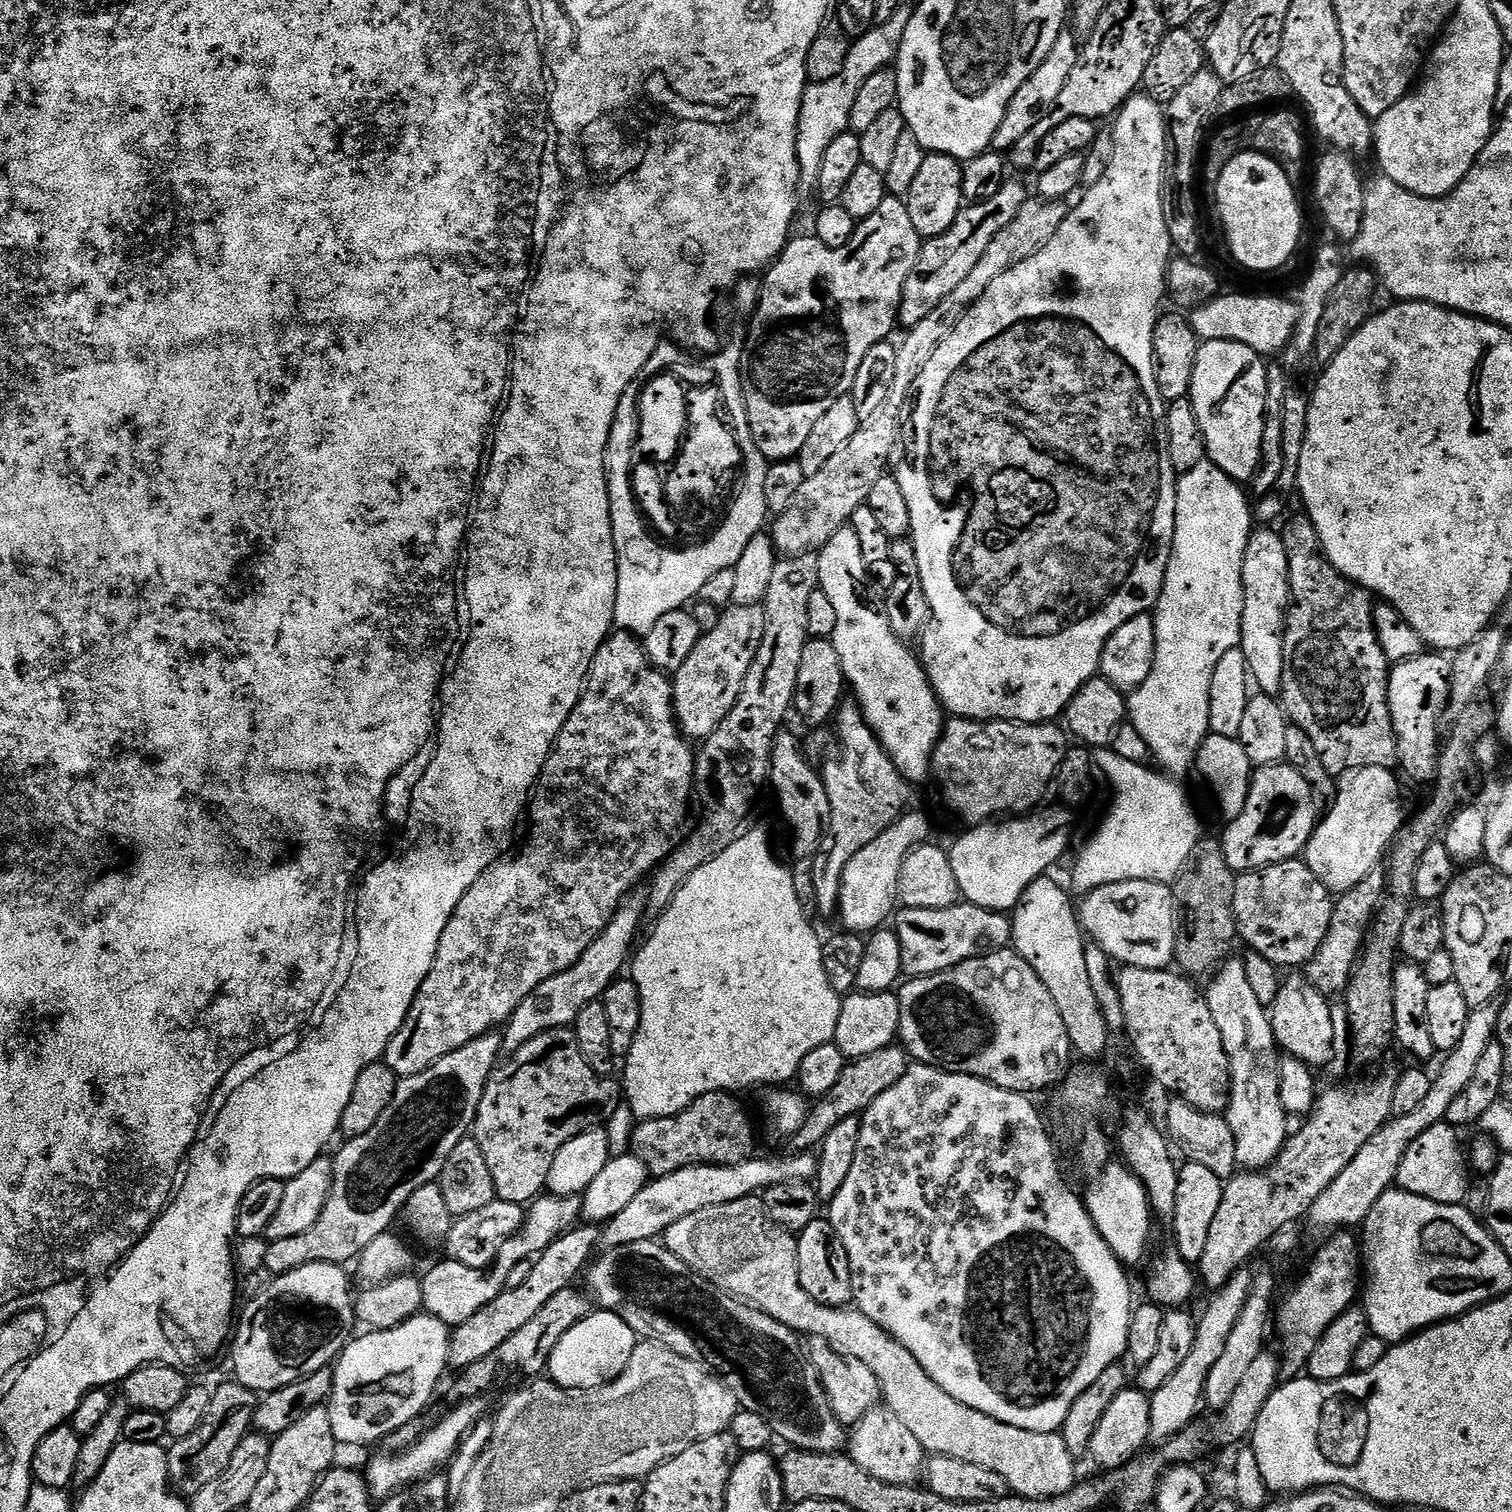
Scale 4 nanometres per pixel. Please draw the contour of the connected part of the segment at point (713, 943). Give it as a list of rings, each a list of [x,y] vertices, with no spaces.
[[[749,827],[748,831],[741,832],[740,836],[734,842],[734,846],[730,846],[726,850],[722,850],[722,854],[718,854],[718,858],[714,858],[710,862],[706,862],[706,866],[698,866],[698,870],[694,870],[694,874],[690,874],[690,878],[678,890],[678,894],[670,901],[667,908],[659,913],[656,929],[648,936],[648,941],[644,945],[639,945],[638,951],[635,953],[634,959],[630,964],[630,976],[635,980],[640,997],[642,998],[642,1022],[640,1023],[640,1032],[636,1035],[636,1041],[632,1044],[632,1048],[626,1054],[628,1065],[624,1068],[624,1080],[622,1079],[622,1092],[626,1097],[626,1104],[632,1107],[632,1112],[637,1117],[637,1121],[646,1120],[666,1120],[676,1116],[680,1112],[685,1112],[693,1102],[710,1094],[711,1092],[731,1092],[733,1094],[743,1093],[743,1088],[756,1088],[759,1084],[772,1084],[768,1086],[784,1086],[787,1080],[795,1081],[800,1074],[806,1054],[810,1054],[810,1050],[818,1050],[818,1046],[830,1044],[835,1041],[836,1027],[838,1026],[838,1018],[840,1017],[840,1005],[842,1003],[841,993],[833,990],[830,986],[830,978],[826,974],[826,966],[824,965],[824,946],[821,937],[816,937],[816,932],[812,929],[813,921],[808,919],[806,914],[802,912],[802,906],[799,905],[798,895],[795,894],[794,878],[791,871],[776,861],[776,856],[772,853],[772,844],[768,841],[768,832],[764,828]]]

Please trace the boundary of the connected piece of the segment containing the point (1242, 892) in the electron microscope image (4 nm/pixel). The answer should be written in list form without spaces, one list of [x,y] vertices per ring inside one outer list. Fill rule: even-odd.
[[[1300,858],[1241,873],[1235,882],[1232,903],[1237,937],[1277,968],[1303,967],[1312,960],[1328,933],[1334,910],[1333,899],[1328,896],[1329,889]]]

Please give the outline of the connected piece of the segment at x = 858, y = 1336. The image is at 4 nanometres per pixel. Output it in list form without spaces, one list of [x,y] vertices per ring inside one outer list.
[[[749,1198],[698,1210],[671,1224],[668,1231],[663,1233],[663,1243],[679,1258],[681,1265],[689,1273],[695,1274],[713,1289],[726,1292],[729,1296],[735,1296],[761,1308],[766,1314],[770,1314],[772,1320],[782,1322],[801,1337],[817,1335],[826,1338],[833,1347],[839,1350],[845,1347],[843,1344],[848,1344],[847,1355],[860,1359],[874,1372],[887,1407],[891,1408],[894,1414],[898,1414],[898,1418],[902,1418],[906,1426],[910,1426],[914,1438],[922,1442],[925,1453],[962,1458],[962,1462],[974,1462],[974,1466],[986,1466],[986,1470],[994,1470],[994,1474],[1002,1474],[1002,1478],[1006,1478],[1009,1489],[1015,1495],[1034,1500],[1050,1500],[1076,1487],[1077,1461],[1066,1446],[1060,1432],[1018,1430],[1014,1426],[1006,1426],[950,1398],[950,1394],[946,1394],[946,1390],[942,1390],[942,1386],[938,1386],[938,1382],[930,1378],[930,1374],[922,1368],[918,1358],[914,1358],[914,1354],[906,1346],[902,1346],[902,1342],[898,1342],[882,1326],[862,1315],[859,1310],[848,1313],[848,1310],[844,1308],[831,1308],[825,1304],[819,1304],[805,1290],[800,1281],[800,1267],[796,1257],[797,1237],[788,1229],[780,1227],[761,1205],[759,1208],[755,1204],[756,1202],[755,1199]]]

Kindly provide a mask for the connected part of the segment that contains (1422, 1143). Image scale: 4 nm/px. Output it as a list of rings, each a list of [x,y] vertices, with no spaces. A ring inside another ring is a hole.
[[[1440,1121],[1419,1135],[1398,1166],[1395,1187],[1439,1204],[1463,1203],[1467,1199],[1470,1181],[1466,1176],[1468,1162],[1465,1153],[1462,1154],[1456,1132],[1453,1125]]]

